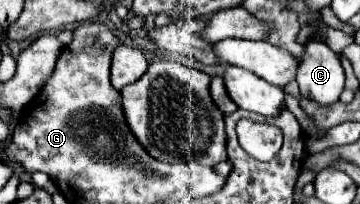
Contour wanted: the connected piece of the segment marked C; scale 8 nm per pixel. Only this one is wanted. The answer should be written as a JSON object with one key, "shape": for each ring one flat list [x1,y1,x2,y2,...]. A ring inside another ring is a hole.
{"shape":[[318,34,310,36,304,48,296,74,300,94,310,96,320,104,334,104,344,90,344,68,340,56,332,52]]}

